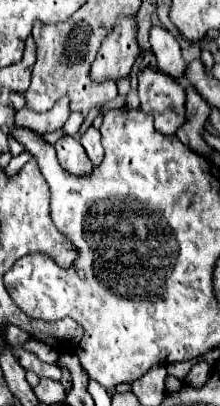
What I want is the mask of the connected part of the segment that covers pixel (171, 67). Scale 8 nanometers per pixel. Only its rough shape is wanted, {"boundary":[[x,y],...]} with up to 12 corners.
{"boundary":[[152,28],[150,44],[156,68],[182,78],[186,62],[168,30]]}

